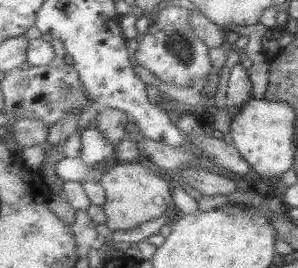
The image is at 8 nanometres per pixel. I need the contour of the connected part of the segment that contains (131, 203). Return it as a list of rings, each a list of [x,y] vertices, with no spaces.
[[[118,161],[113,168],[103,174],[100,184],[105,188],[107,204],[104,206],[111,231],[131,230],[141,224],[161,219],[168,214],[169,204],[174,202],[172,183],[161,172],[141,161],[125,163]]]

